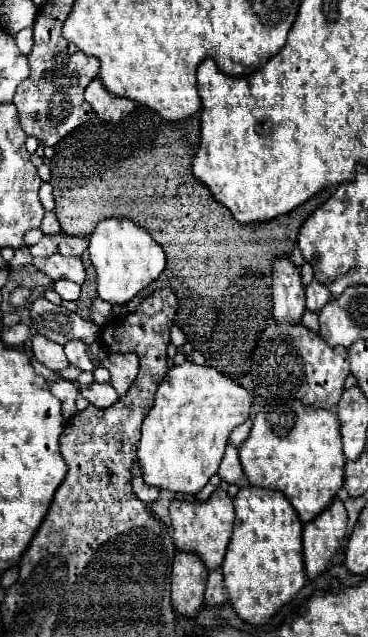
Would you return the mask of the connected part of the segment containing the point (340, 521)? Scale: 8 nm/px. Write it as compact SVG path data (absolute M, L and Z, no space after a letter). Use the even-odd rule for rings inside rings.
M336 497L326 511L304 525L304 565L310 579L316 579L326 569L326 563L340 547L346 535L346 519L346 507Z

